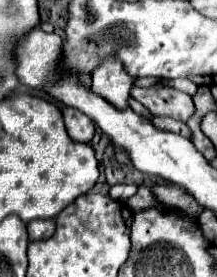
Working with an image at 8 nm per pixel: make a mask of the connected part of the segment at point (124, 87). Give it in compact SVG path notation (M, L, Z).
M105 57L103 63L93 71L91 89L115 107L123 109L127 107L133 83L133 77L123 69L123 63L117 57Z

